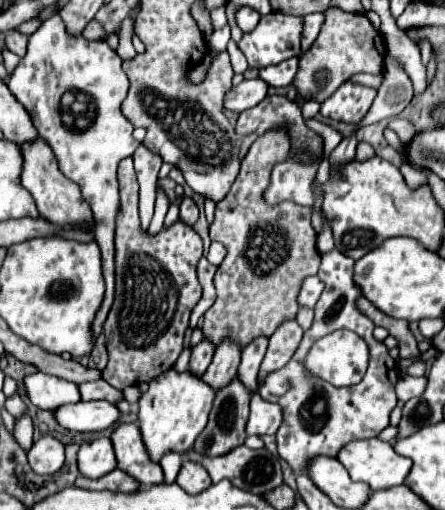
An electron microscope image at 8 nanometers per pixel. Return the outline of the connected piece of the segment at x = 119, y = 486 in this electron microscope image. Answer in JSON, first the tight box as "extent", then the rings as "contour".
{"extent":[76,469,140,493],"contour":[[[114,469],[112,473],[100,477],[100,479],[88,479],[88,477],[78,477],[76,487],[80,489],[90,489],[90,491],[114,491],[114,493],[136,493],[140,489],[140,483],[130,477],[128,473],[122,473],[120,469]]]}

